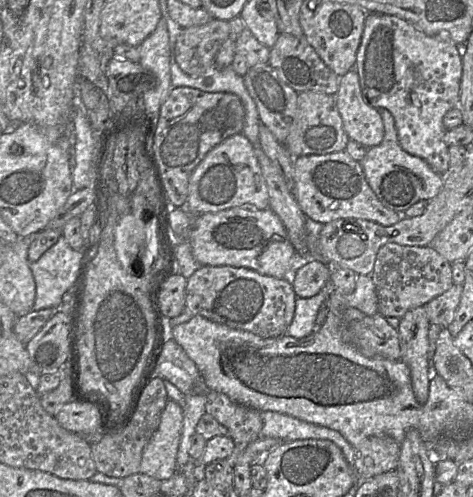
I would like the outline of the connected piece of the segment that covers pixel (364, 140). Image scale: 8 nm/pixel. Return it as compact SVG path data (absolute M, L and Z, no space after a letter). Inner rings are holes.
M354 69L340 77L335 101L343 129L350 140L367 149L382 142L384 138L382 117L363 97L358 73Z

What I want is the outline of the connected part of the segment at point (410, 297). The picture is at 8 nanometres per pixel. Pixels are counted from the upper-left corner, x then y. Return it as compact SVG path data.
M386 243L376 254L371 279L376 289L378 313L401 318L408 310L423 306L452 285L451 263L431 246Z

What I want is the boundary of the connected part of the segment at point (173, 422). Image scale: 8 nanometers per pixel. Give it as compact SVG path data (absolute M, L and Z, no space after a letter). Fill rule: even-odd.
M168 399L160 423L144 448L140 473L167 480L178 471L177 452L183 427L182 406Z

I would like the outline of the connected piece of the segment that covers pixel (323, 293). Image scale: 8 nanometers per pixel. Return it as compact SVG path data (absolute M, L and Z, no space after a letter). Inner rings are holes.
M329 280L318 294L310 298L297 297L293 319L286 330L286 335L303 338L312 334L317 329L315 323L317 313L333 291L333 285Z

